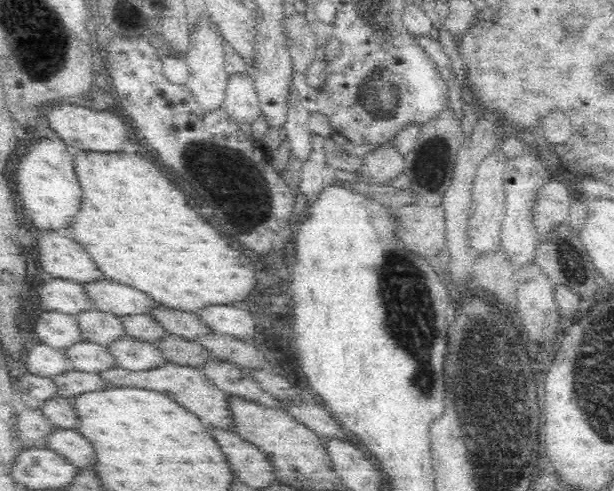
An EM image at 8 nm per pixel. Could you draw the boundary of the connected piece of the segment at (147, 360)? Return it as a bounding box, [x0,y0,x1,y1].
[108,335,173,372]

